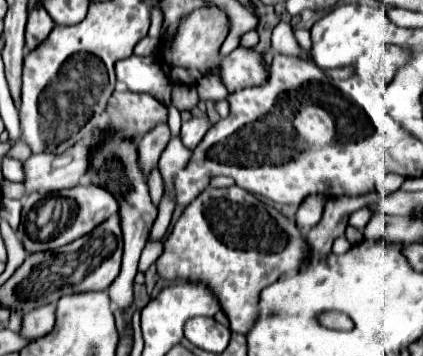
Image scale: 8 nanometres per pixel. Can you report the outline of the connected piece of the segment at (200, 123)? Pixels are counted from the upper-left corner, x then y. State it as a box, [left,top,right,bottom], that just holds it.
[182,117,210,149]

